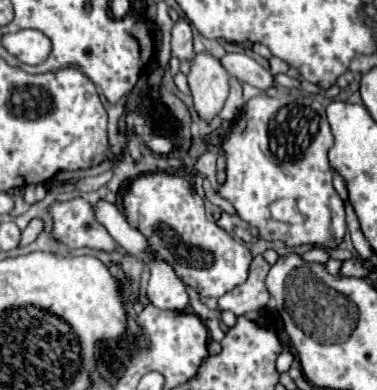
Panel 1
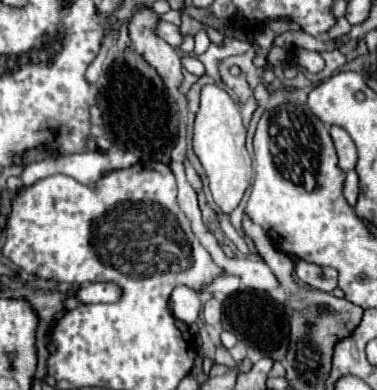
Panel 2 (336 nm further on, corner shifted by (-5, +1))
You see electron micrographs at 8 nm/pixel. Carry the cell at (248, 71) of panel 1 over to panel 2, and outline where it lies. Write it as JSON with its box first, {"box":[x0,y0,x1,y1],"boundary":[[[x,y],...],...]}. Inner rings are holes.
{"box":[155,19,181,47],"boundary":[[[157,19],[155,35],[159,35],[161,39],[165,39],[171,47],[179,47],[179,45],[181,45],[181,33],[179,33],[179,27],[175,27],[173,23],[167,23],[167,21],[163,21],[163,19]]]}

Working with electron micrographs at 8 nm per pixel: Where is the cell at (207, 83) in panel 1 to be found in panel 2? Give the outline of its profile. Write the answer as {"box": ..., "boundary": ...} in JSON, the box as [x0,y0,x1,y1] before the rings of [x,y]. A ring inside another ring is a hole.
{"box":[193,85,253,213],"boundary":[[[205,85],[201,91],[201,107],[193,127],[193,151],[205,169],[211,197],[223,213],[231,213],[241,203],[245,191],[253,183],[251,155],[247,153],[245,141],[247,131],[241,121],[239,107],[233,103],[223,87]]]}

